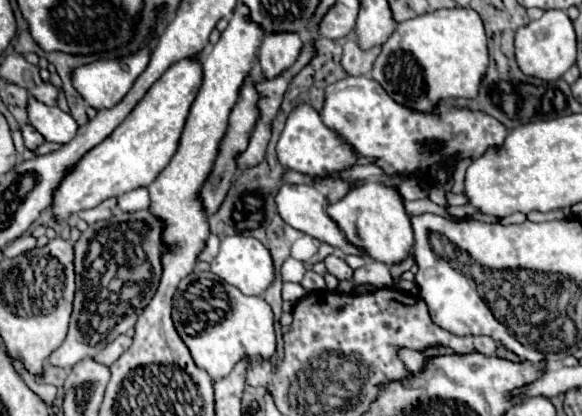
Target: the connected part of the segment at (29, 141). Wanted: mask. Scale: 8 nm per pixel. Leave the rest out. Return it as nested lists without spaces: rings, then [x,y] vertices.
[[[26,124],[26,126],[22,128],[22,136],[24,136],[24,146],[26,146],[28,150],[36,150],[38,146],[44,144],[44,136],[42,136],[40,132],[36,132],[30,124]]]

